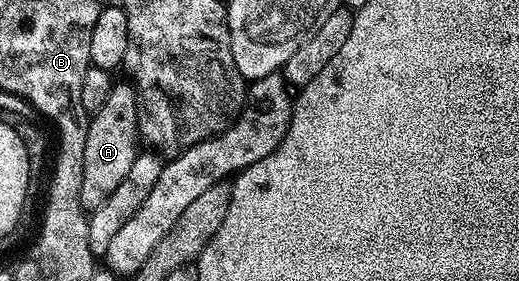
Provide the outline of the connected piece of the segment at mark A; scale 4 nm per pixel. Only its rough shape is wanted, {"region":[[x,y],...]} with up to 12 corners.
{"region":[[117,82],[88,120],[85,212],[96,211],[138,154],[135,87]]}

